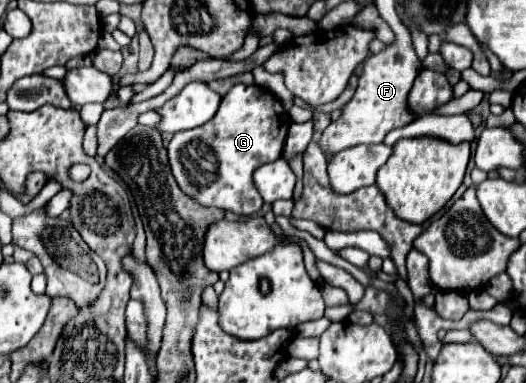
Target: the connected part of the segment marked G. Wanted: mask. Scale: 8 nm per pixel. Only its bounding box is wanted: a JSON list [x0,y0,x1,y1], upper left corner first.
[169,84,289,216]

